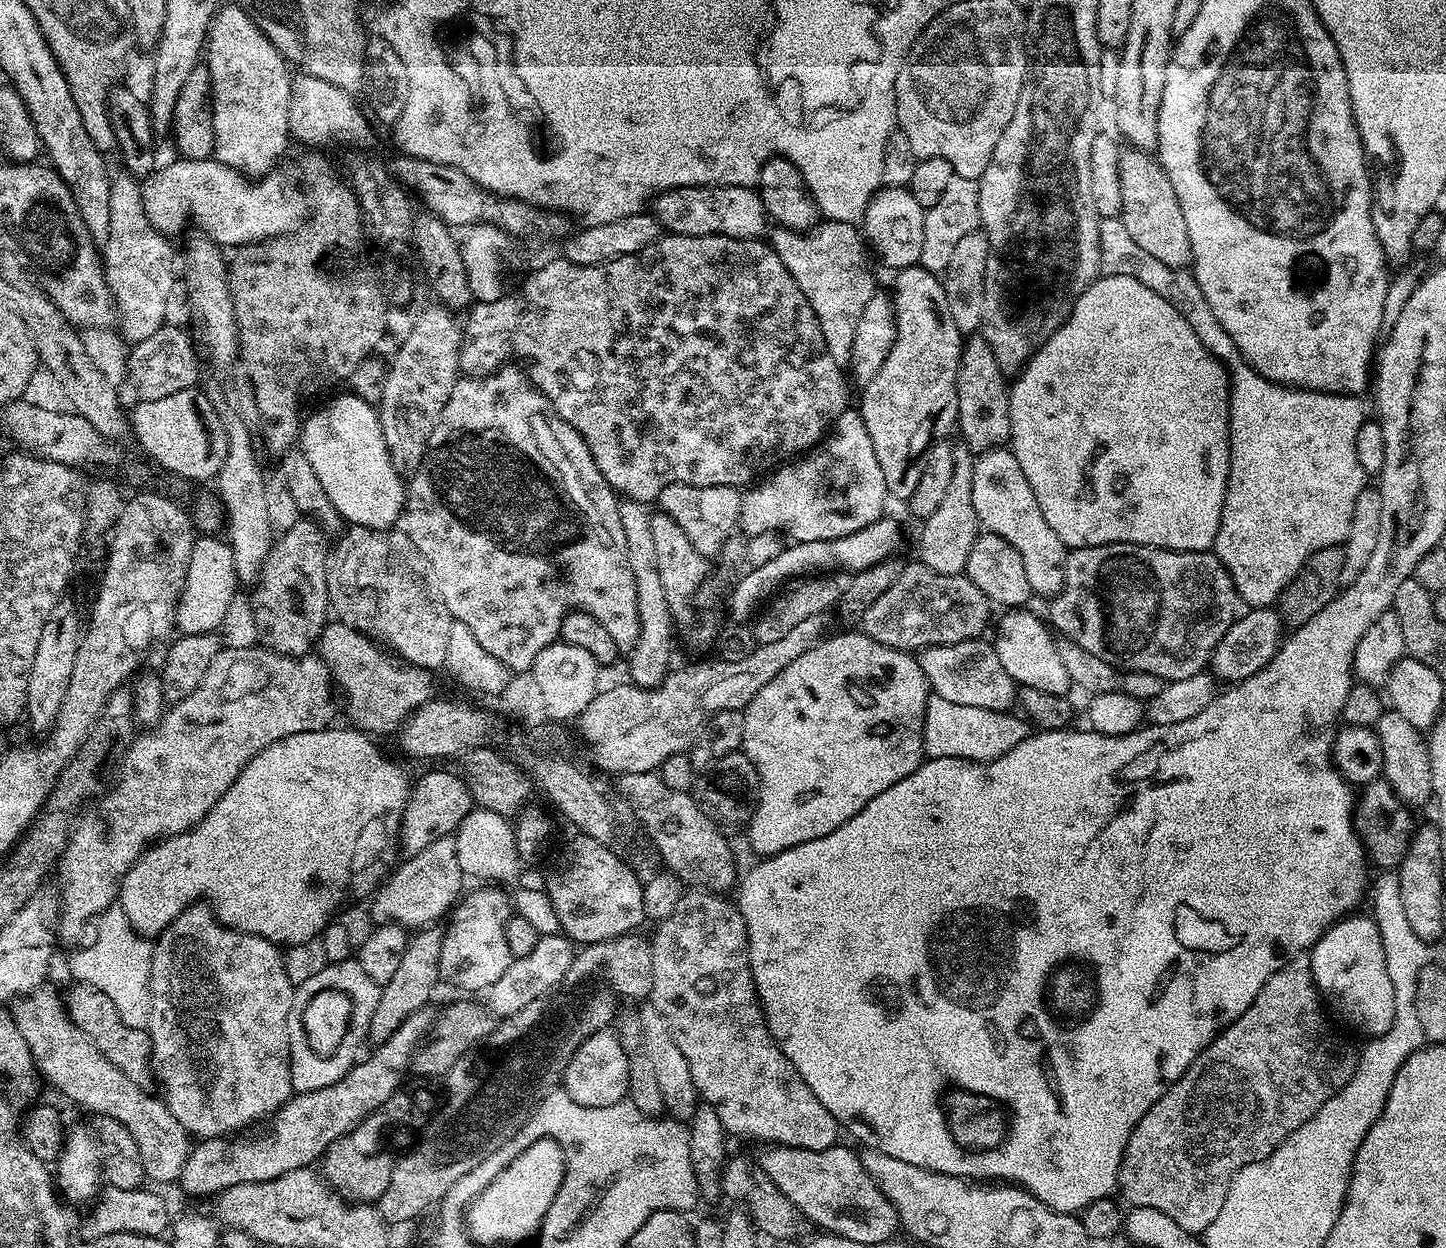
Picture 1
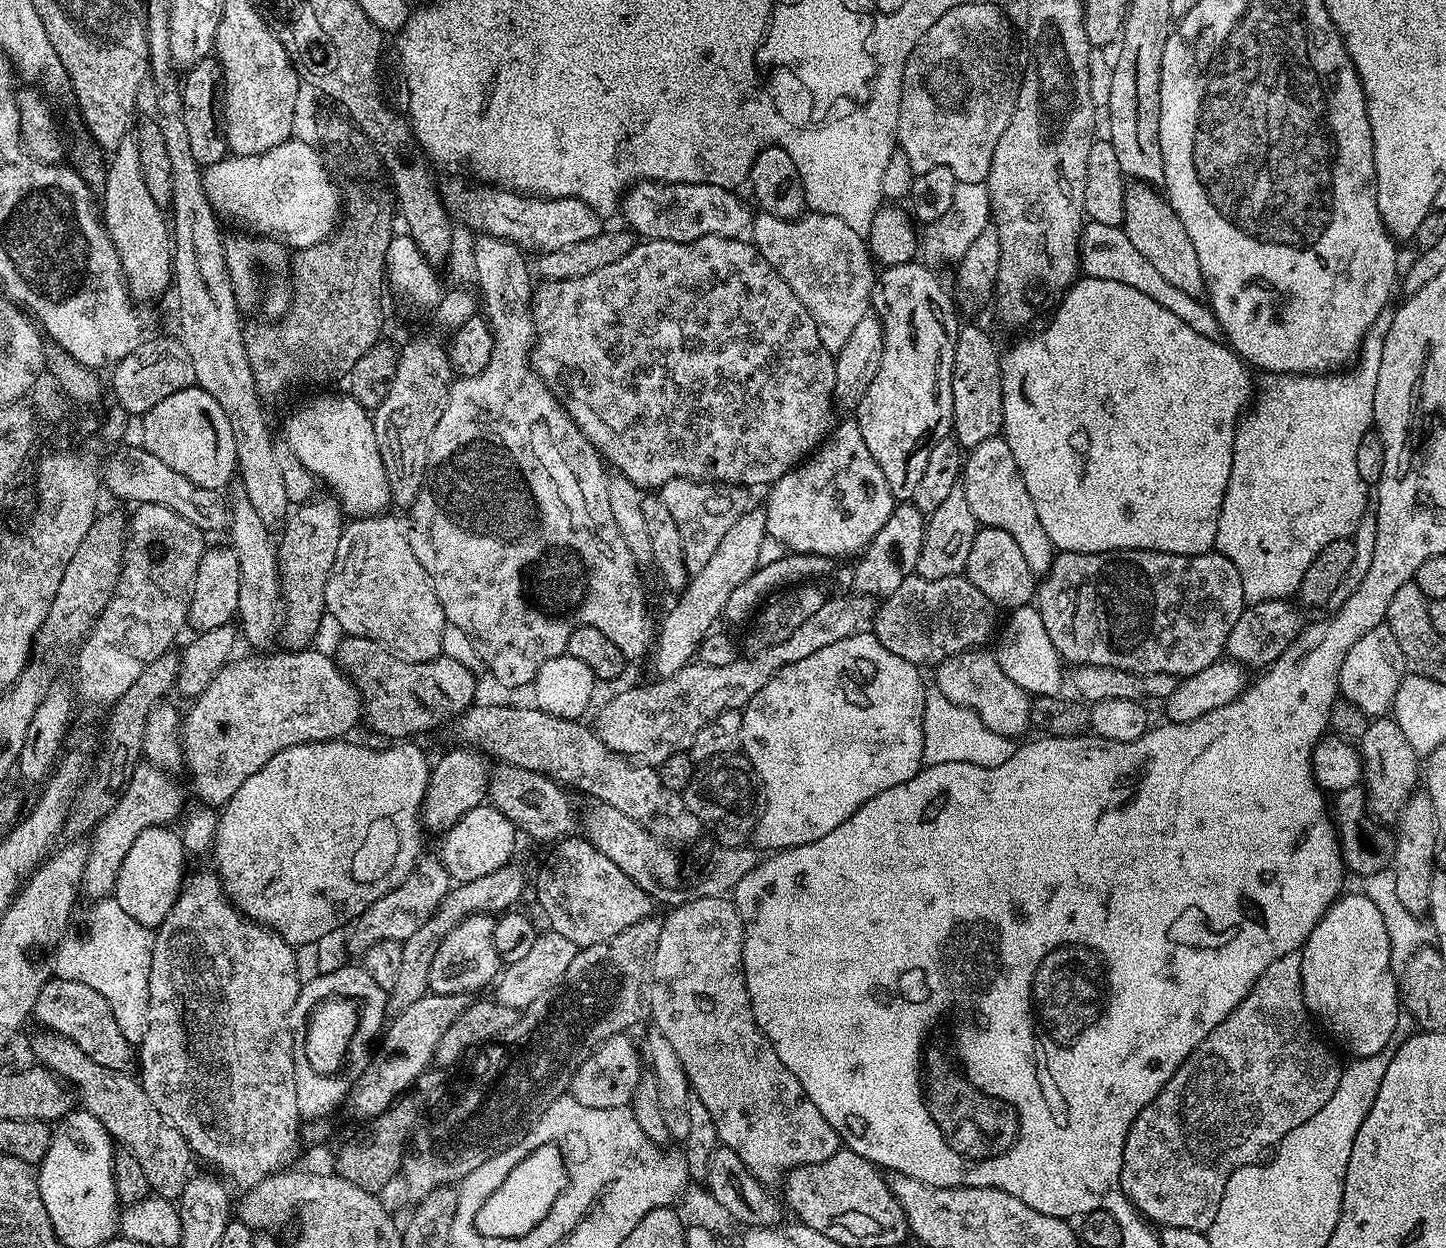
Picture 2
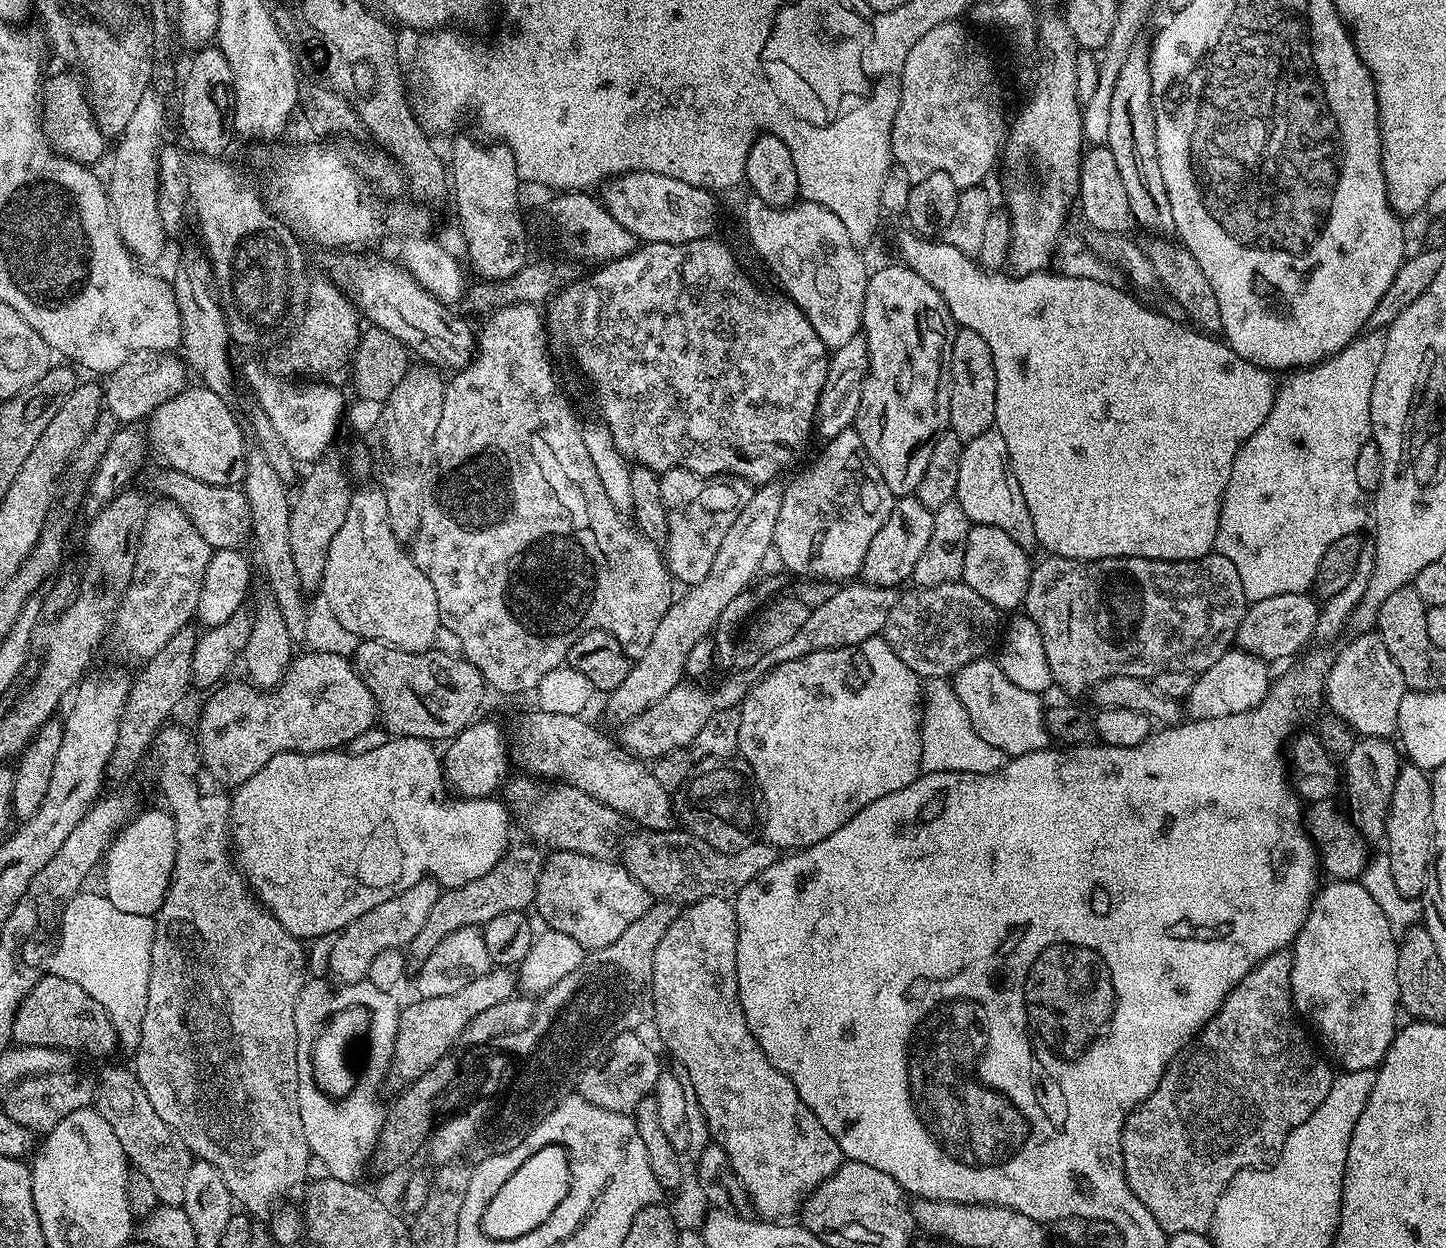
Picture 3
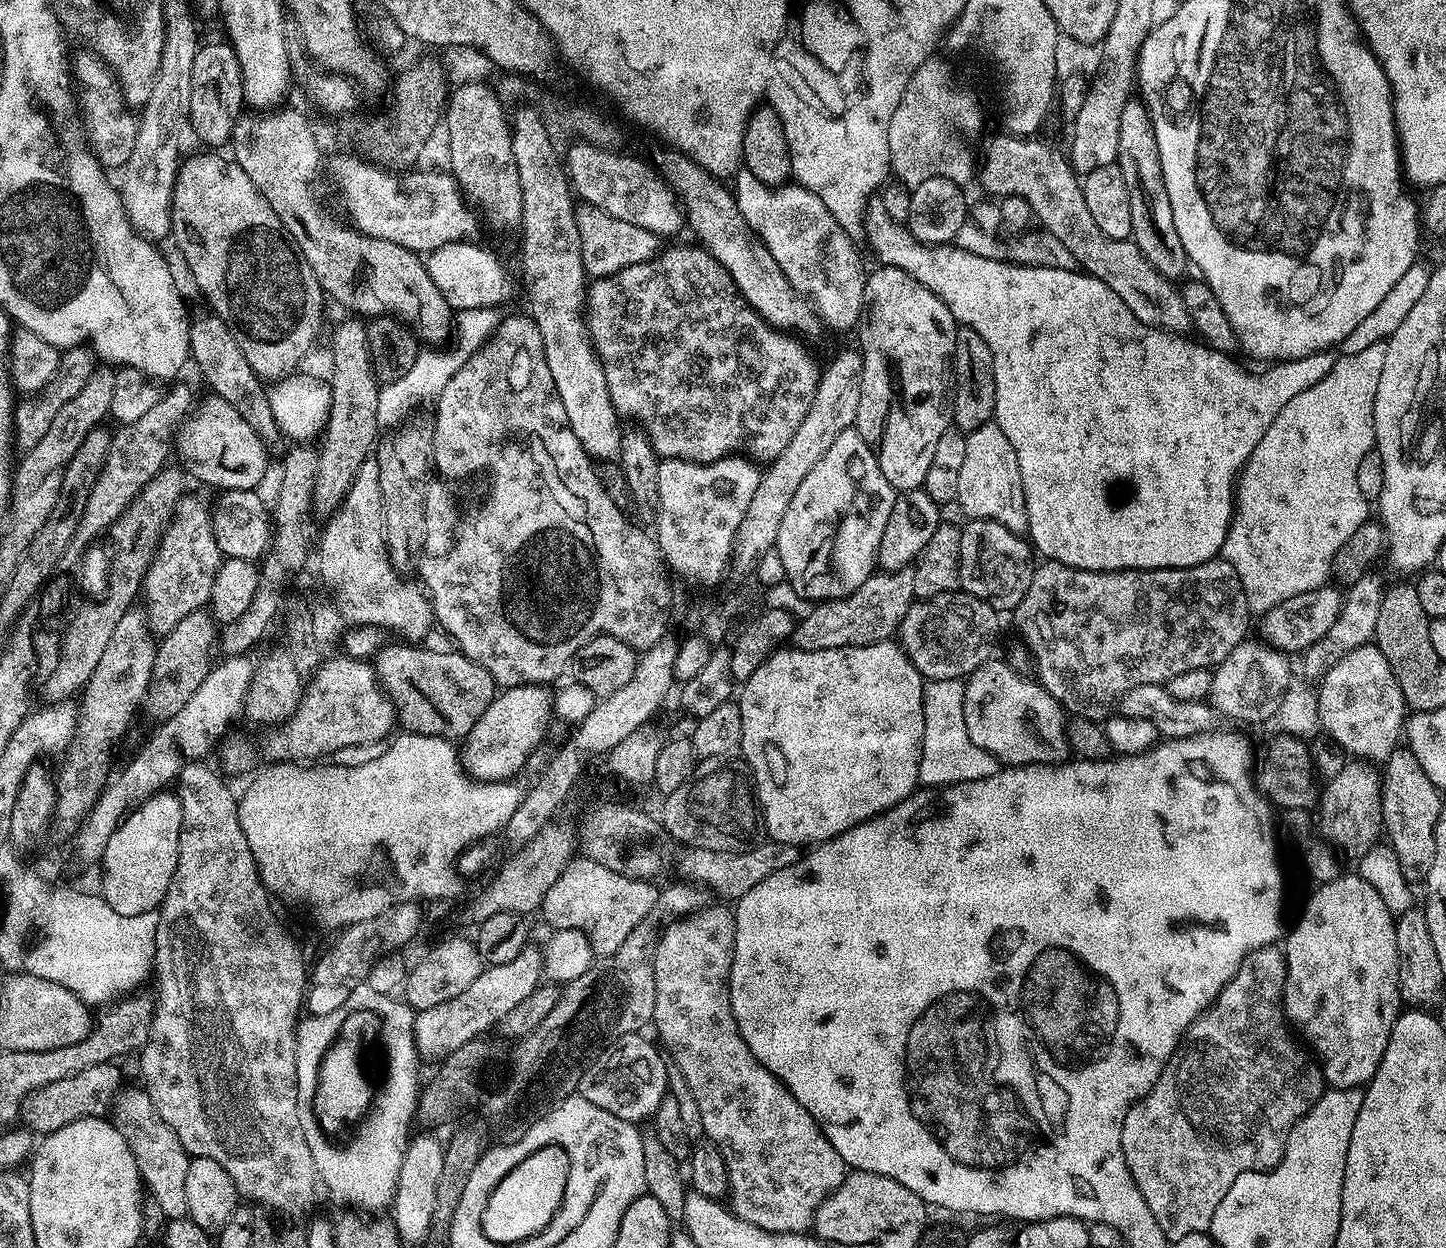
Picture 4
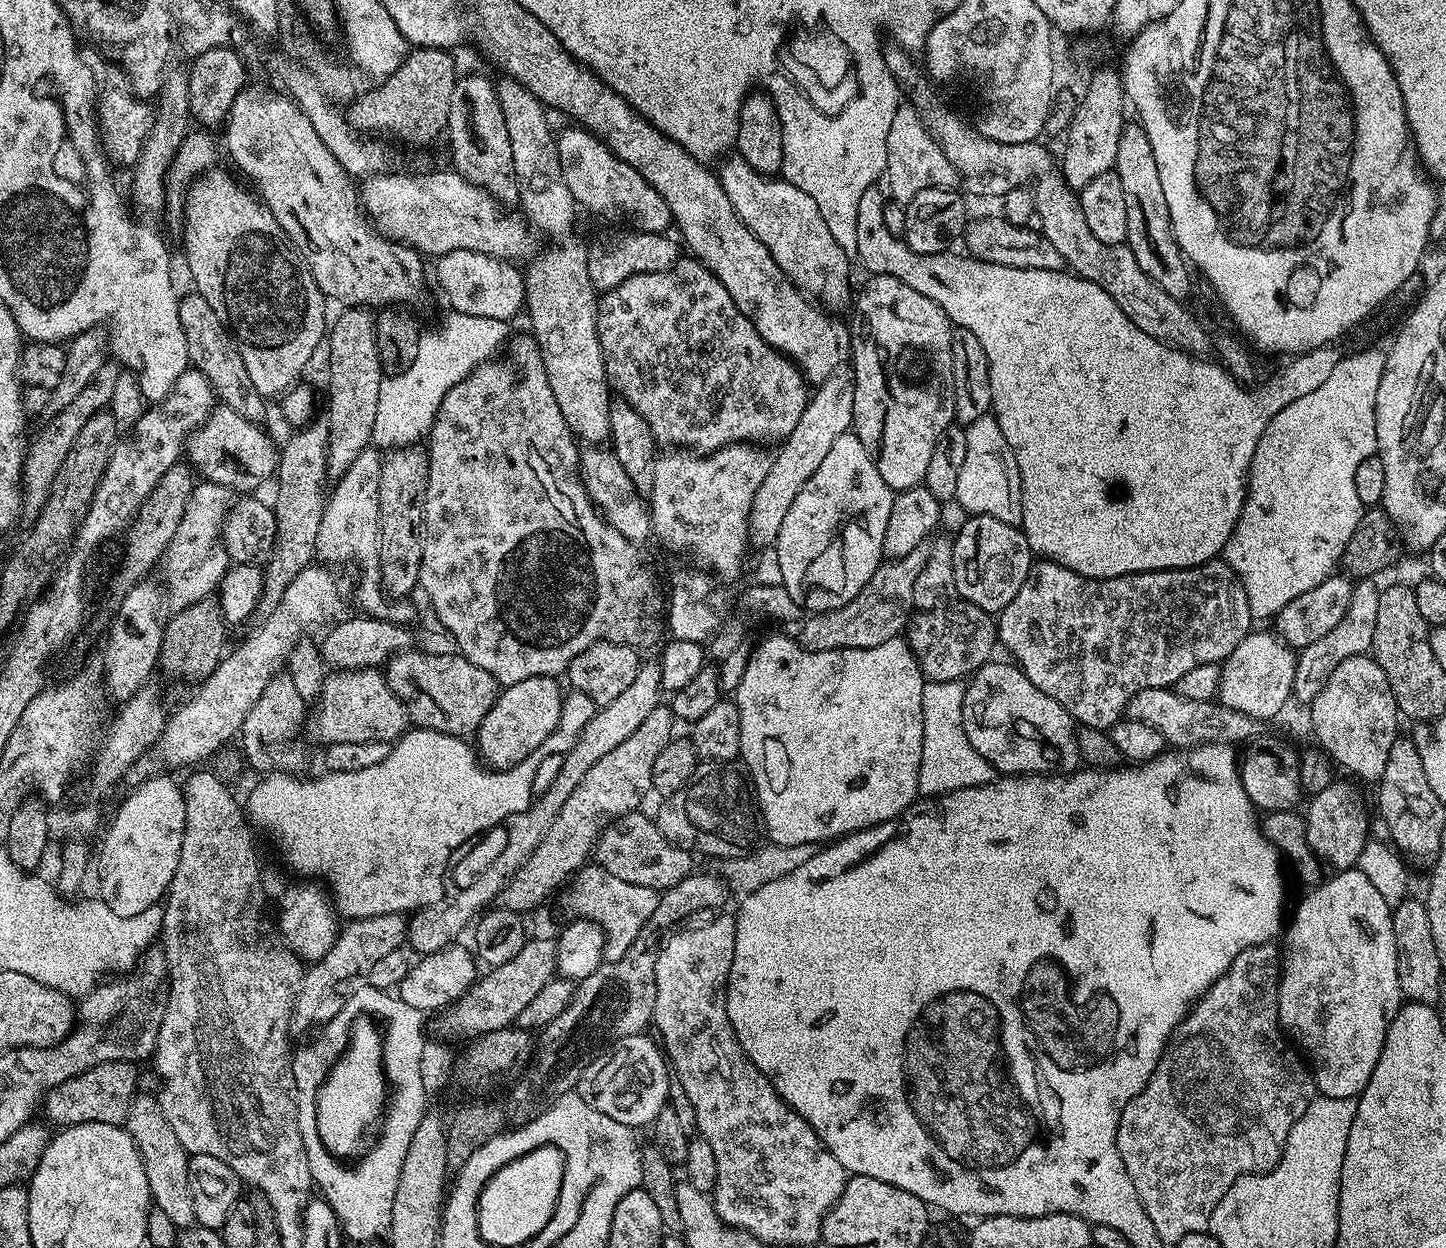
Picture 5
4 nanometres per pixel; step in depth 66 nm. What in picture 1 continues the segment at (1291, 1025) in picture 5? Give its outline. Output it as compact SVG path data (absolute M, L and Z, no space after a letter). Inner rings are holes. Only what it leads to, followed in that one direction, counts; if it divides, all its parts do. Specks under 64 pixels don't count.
M1349 914L1343 920L1336 921L1320 935L1319 942L1312 945L1310 949L1312 977L1316 983L1317 993L1326 1001L1329 1009L1332 1007L1350 1027L1365 1032L1365 1037L1375 1038L1388 1030L1394 1020L1394 986L1390 986L1386 954L1382 950L1382 938L1378 934L1376 921L1371 915L1360 915Z

